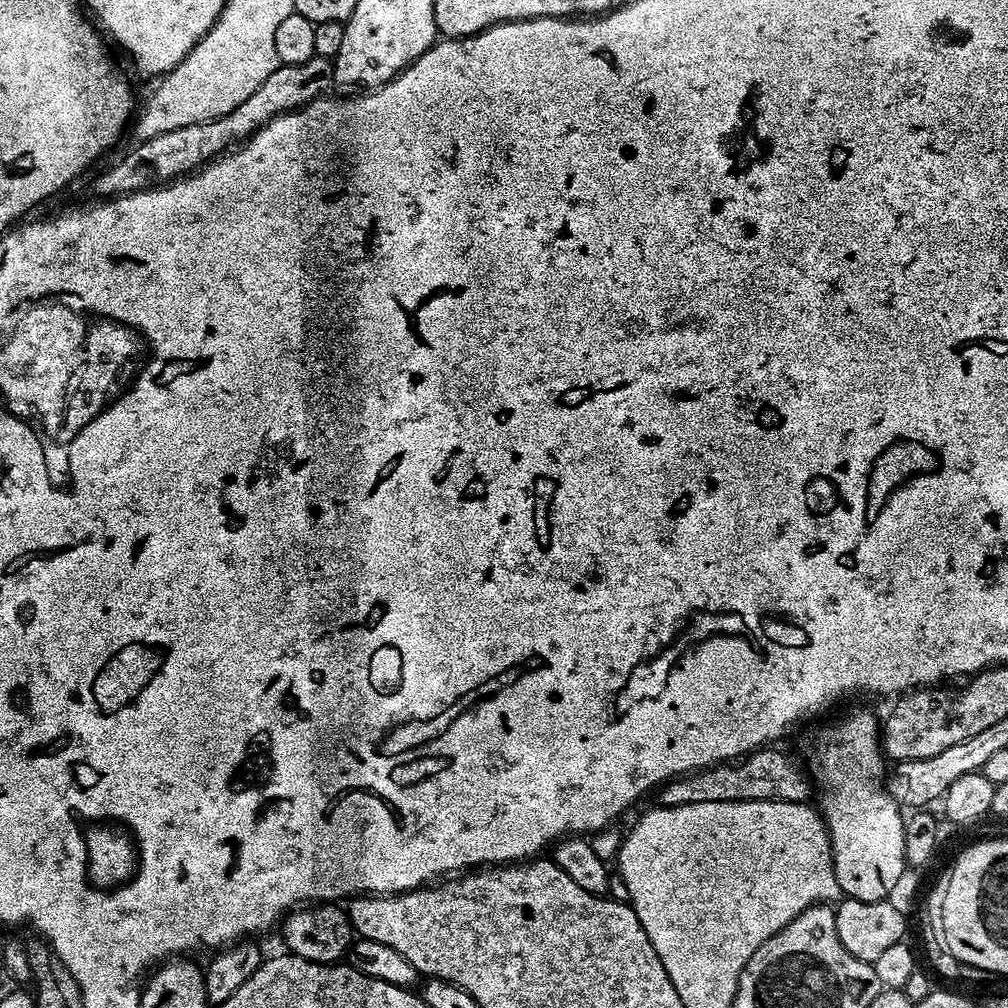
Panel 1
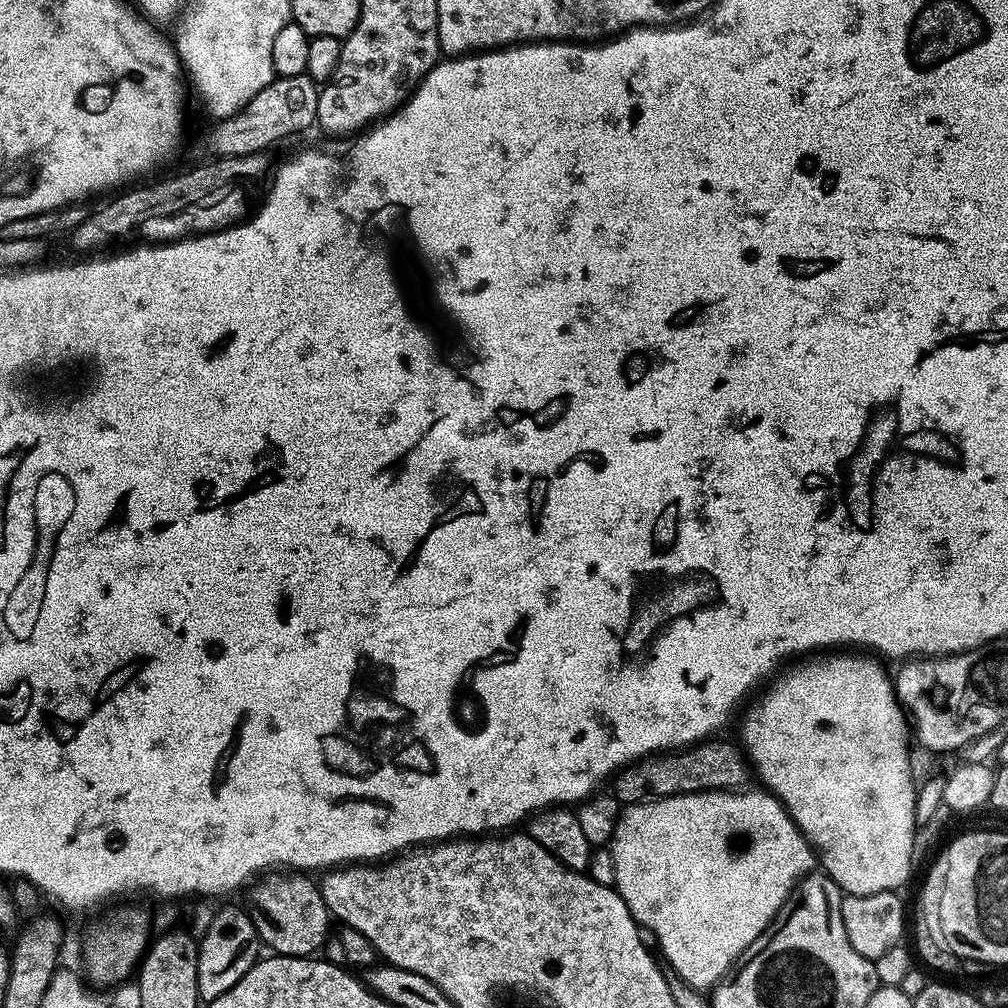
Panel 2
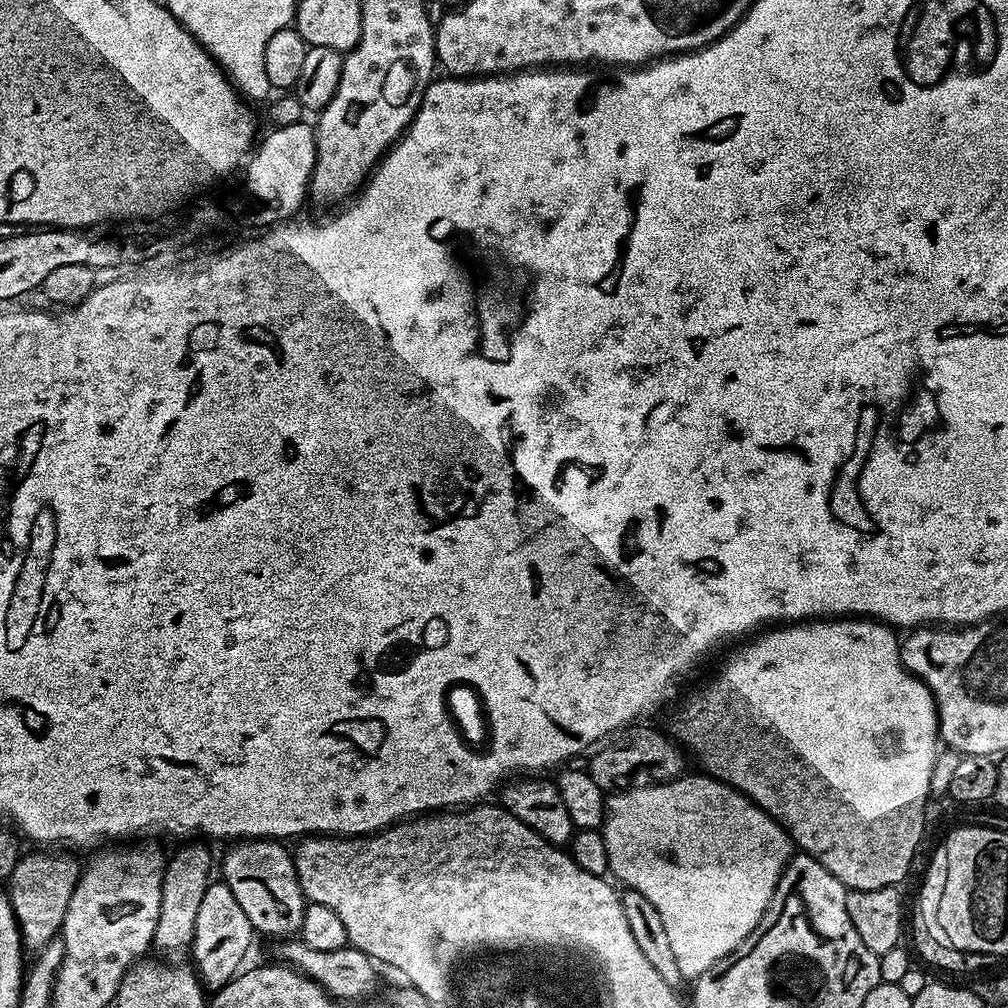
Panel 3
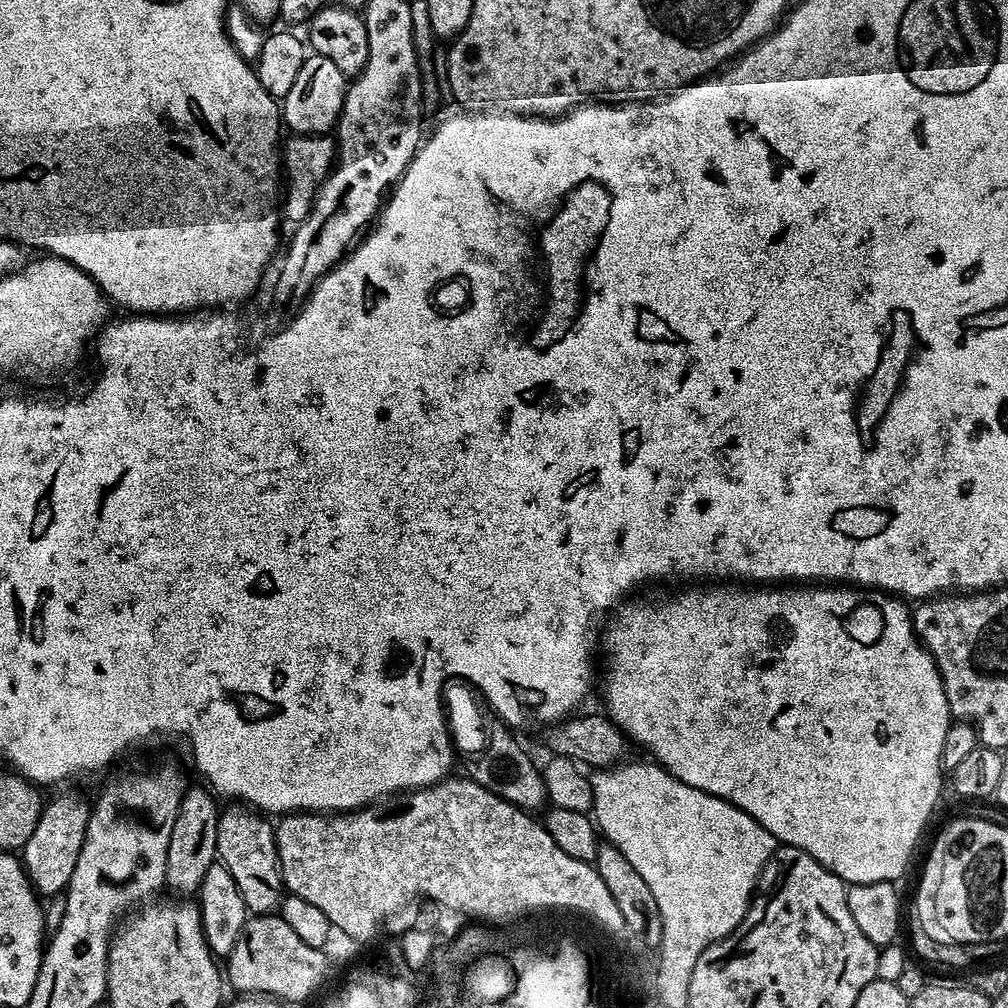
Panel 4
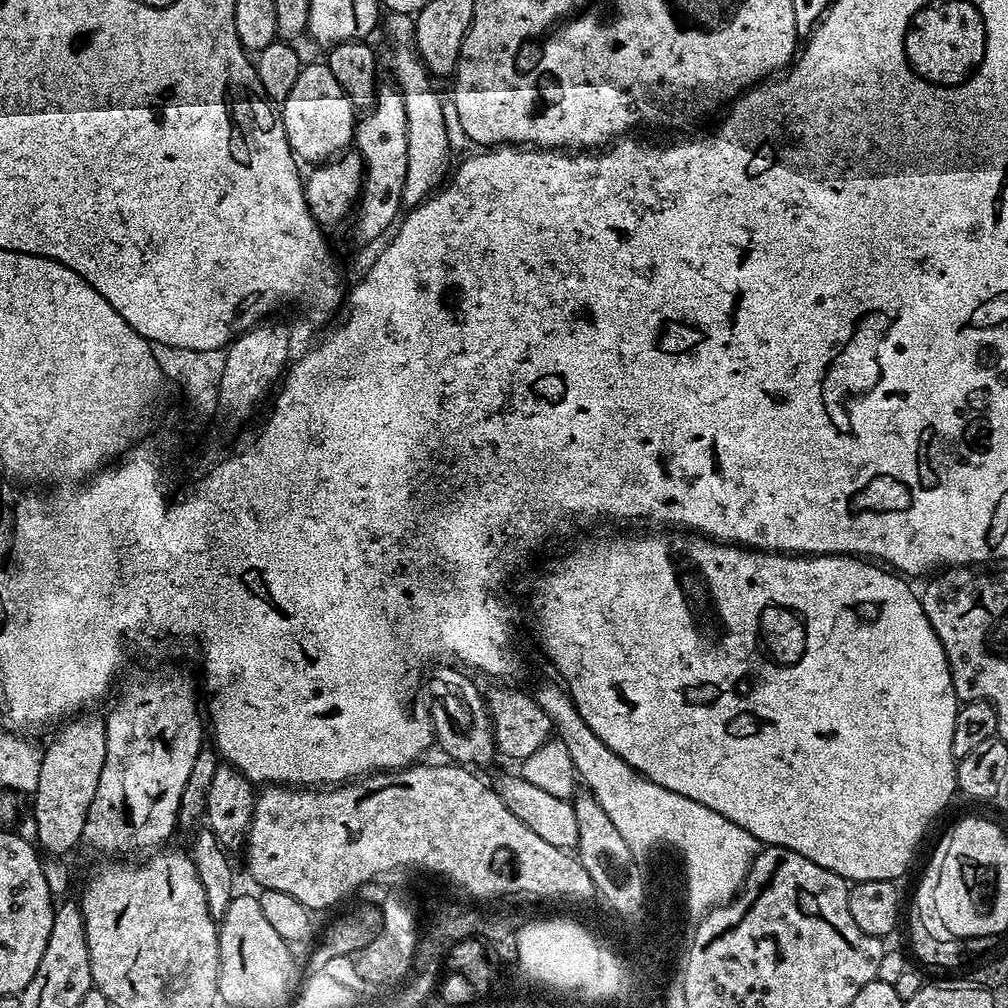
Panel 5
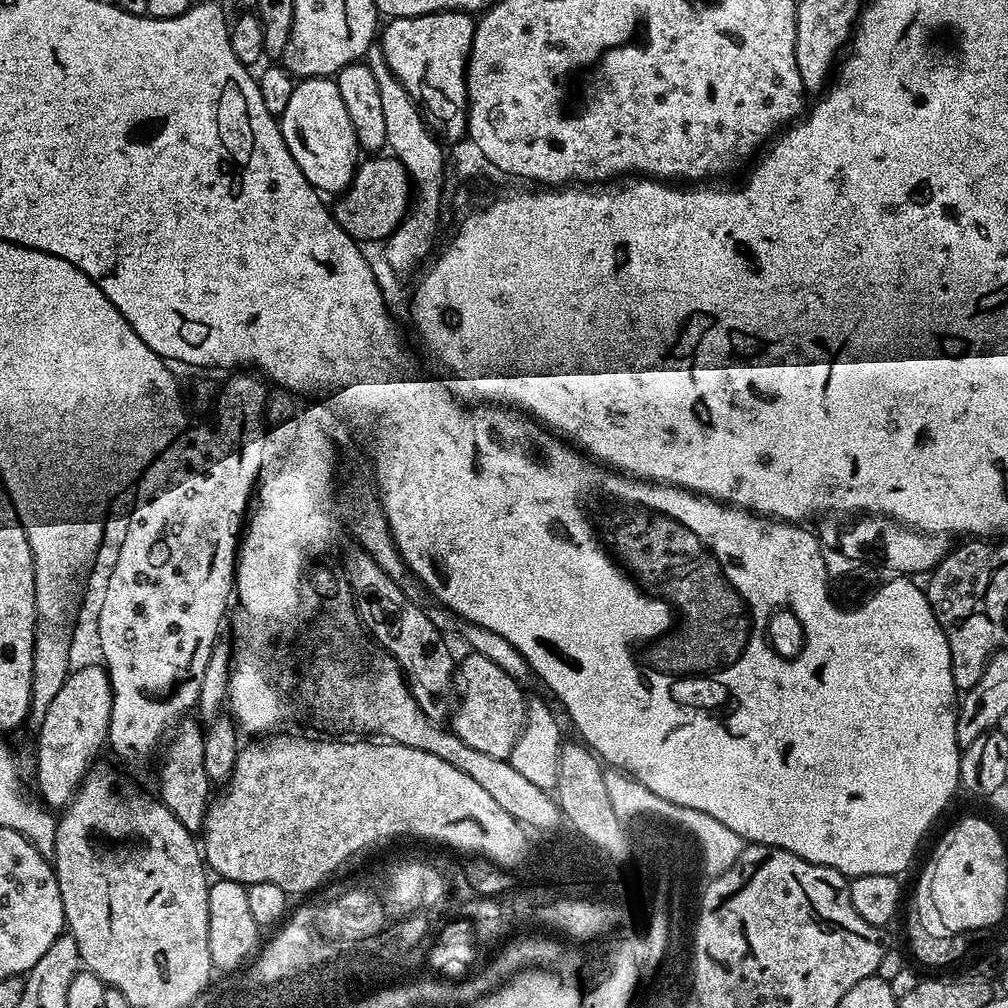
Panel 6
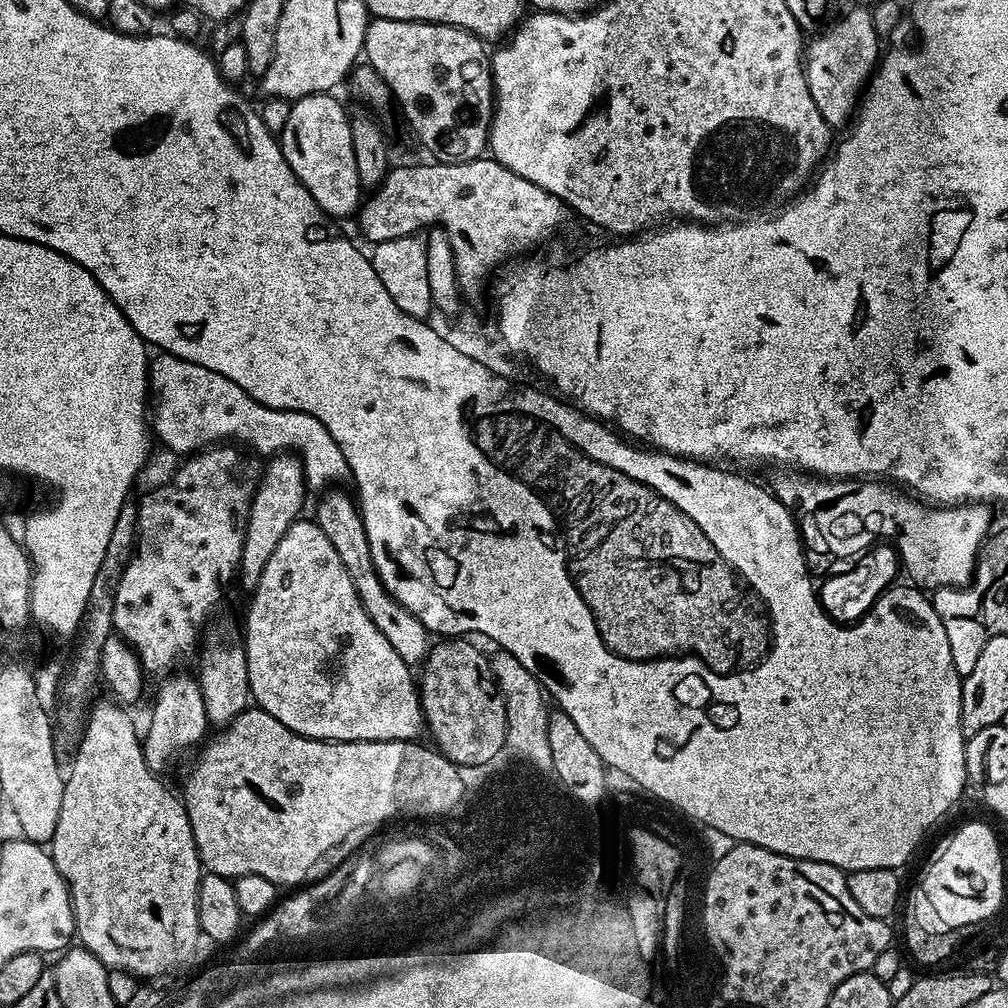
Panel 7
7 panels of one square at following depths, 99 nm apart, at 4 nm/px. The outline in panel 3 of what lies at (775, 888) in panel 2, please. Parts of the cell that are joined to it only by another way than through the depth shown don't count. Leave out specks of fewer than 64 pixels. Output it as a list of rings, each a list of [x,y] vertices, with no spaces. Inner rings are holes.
[[[685,774],[676,780],[665,784],[642,784],[634,788],[627,788],[625,792],[614,792],[607,797],[604,809],[602,831],[606,842],[606,854],[608,855],[608,870],[614,877],[617,876],[625,885],[625,889],[641,892],[643,896],[662,914],[662,922],[666,926],[666,938],[670,938],[670,947],[674,950],[674,959],[678,962],[678,970],[685,978],[700,976],[710,966],[714,966],[719,960],[734,951],[739,944],[748,937],[758,926],[762,914],[772,901],[774,890],[778,886],[781,874],[794,855],[794,845],[787,830],[779,824],[766,810],[762,810],[750,797],[744,796],[737,788],[731,788],[722,780],[707,774],[691,776]]]

